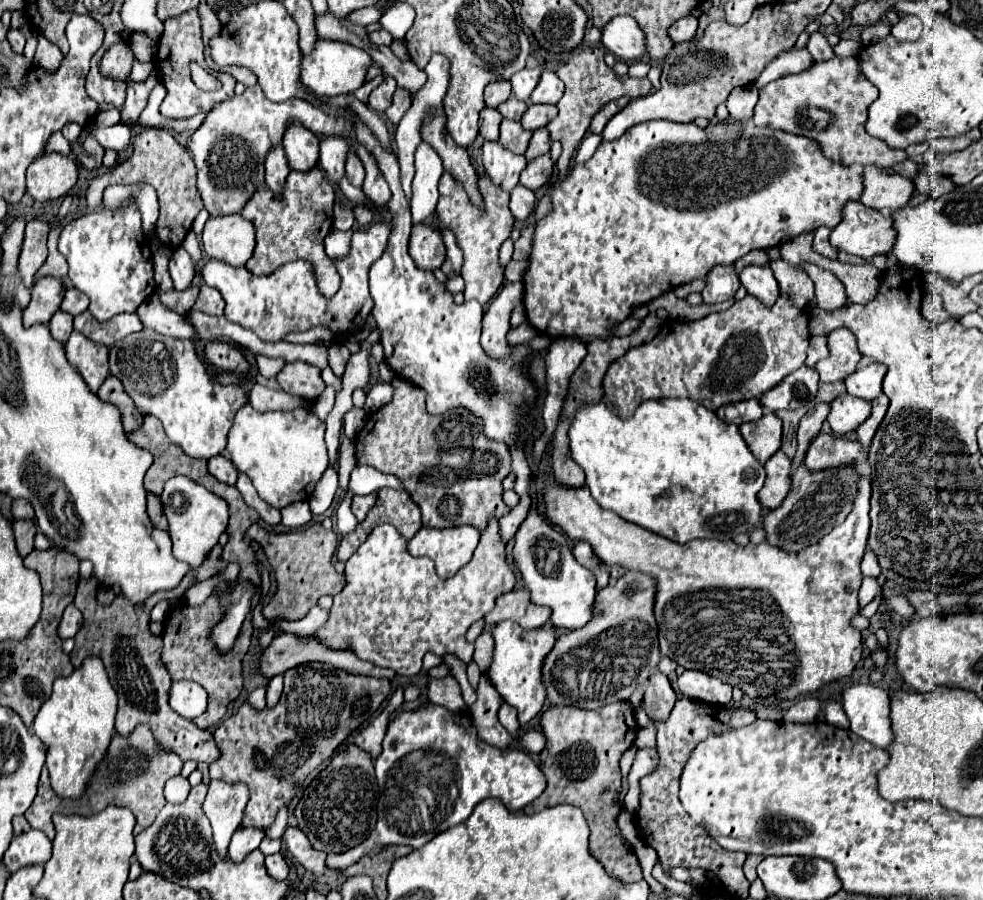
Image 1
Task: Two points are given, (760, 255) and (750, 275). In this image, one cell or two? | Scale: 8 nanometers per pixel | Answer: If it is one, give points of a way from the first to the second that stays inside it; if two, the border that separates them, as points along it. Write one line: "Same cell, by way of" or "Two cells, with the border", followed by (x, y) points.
Two cells, with the border (738, 271), (740, 271), (740, 269), (743, 269), (745, 266), (748, 265), (763, 265), (766, 263), (770, 263)

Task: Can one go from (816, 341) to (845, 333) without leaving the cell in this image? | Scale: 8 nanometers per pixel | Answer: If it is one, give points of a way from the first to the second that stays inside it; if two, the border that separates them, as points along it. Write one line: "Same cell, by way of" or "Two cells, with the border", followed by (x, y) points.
Two cells, with the border (813, 367), (820, 359), (826, 358), (828, 356), (827, 337)

